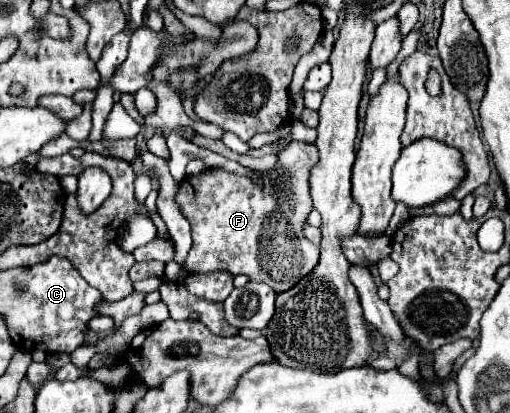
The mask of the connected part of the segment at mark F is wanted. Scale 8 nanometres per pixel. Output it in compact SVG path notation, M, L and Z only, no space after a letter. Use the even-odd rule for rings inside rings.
M291 142L289 148L279 154L279 158L281 158L281 174L265 174L267 184L263 188L255 186L245 176L237 176L217 168L209 168L199 176L187 176L181 182L177 202L181 206L181 212L189 220L193 234L193 246L185 258L187 272L227 270L231 274L247 274L251 282L265 282L275 292L285 292L317 266L319 246L311 244L303 236L303 222L313 208L309 194L309 178L311 168L317 164L319 150L315 144Z

